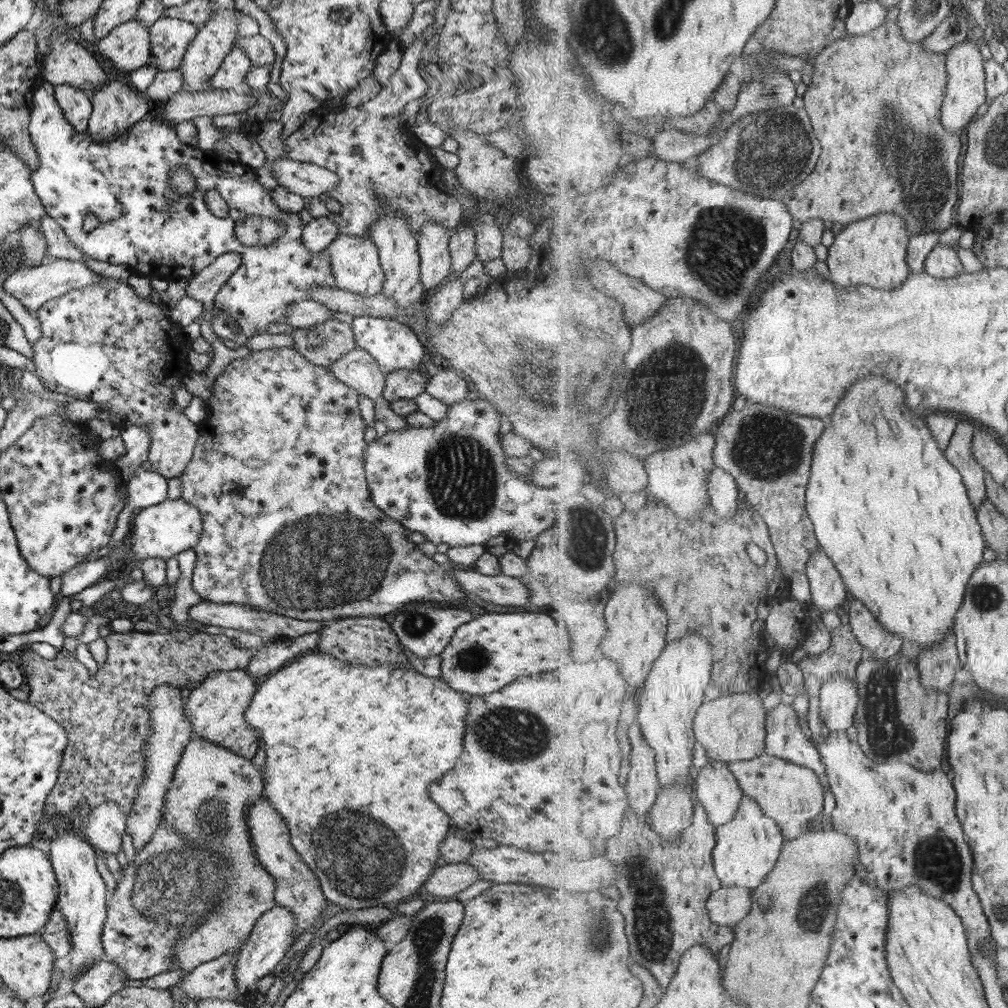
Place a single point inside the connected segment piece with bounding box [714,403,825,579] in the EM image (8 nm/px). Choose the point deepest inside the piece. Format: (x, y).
(784, 441)

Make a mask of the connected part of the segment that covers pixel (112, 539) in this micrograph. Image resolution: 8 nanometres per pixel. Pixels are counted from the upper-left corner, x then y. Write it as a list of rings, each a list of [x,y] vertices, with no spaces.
[[[143,467],[137,468],[135,476],[126,484],[128,501],[121,508],[115,526],[109,536],[109,542],[99,549],[93,549],[86,559],[98,558],[109,554],[109,550],[128,534],[133,513],[142,508],[157,504],[166,498],[167,479]]]

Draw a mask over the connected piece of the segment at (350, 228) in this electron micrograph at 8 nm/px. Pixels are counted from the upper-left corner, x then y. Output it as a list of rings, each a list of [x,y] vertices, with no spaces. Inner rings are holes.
[[[431,24],[411,47],[404,48],[398,67],[373,98],[356,107],[345,107],[341,112],[323,114],[321,126],[319,116],[304,120],[284,141],[287,159],[323,167],[336,174],[335,189],[324,196],[305,199],[304,208],[308,208],[312,218],[325,216],[333,222],[338,235],[369,237],[369,230],[383,216],[383,208],[391,214],[401,214],[413,236],[429,222],[445,228],[448,238],[463,225],[457,197],[441,181],[443,168],[431,160],[428,147],[417,141],[411,131],[405,133],[397,125],[401,108],[415,103],[426,91],[419,63],[421,45],[430,29]],[[325,197],[341,205],[337,214],[324,208]]]

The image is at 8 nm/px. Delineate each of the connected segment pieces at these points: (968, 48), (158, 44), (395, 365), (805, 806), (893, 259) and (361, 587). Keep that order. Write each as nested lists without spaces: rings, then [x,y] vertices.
[[[970,41],[957,43],[946,53],[948,89],[942,106],[941,120],[946,129],[953,132],[965,132],[969,122],[976,118],[981,104],[988,102],[988,80],[985,72],[986,60],[979,50],[979,44]]]
[[[161,15],[155,22],[148,26],[150,42],[150,55],[155,58],[154,66],[158,71],[168,71],[180,68],[180,62],[185,48],[192,42],[197,27],[190,22]]]
[[[363,314],[353,317],[350,328],[356,346],[366,350],[375,359],[378,366],[385,370],[385,373],[401,369],[412,371],[421,367],[423,346],[407,326],[391,319],[369,317]]]
[[[767,753],[751,760],[731,762],[729,766],[744,790],[744,796],[757,800],[764,813],[778,822],[785,840],[799,838],[799,834],[809,828],[811,821],[821,816],[825,804],[824,784],[812,768]]]
[[[881,214],[844,226],[828,248],[830,280],[839,288],[869,285],[890,290],[899,288],[911,275],[907,261],[911,233],[899,214]]]
[[[265,348],[257,351],[252,351],[249,357],[231,360],[223,369],[221,374],[215,379],[213,383],[213,393],[207,399],[205,416],[196,423],[198,437],[191,458],[183,473],[178,477],[181,479],[181,498],[186,503],[192,504],[193,507],[199,511],[202,520],[202,531],[196,545],[192,548],[196,554],[195,564],[191,573],[191,588],[199,595],[199,598],[203,601],[209,601],[219,604],[248,604],[258,610],[264,610],[265,612],[275,612],[281,616],[289,616],[296,618],[297,620],[321,620],[325,622],[332,622],[338,618],[355,617],[355,616],[376,616],[383,615],[401,608],[406,602],[451,602],[453,604],[465,604],[465,602],[476,601],[479,604],[484,604],[478,601],[472,594],[467,594],[464,590],[460,589],[460,586],[453,580],[448,574],[447,567],[435,563],[433,559],[423,555],[415,544],[405,537],[406,528],[403,528],[396,520],[391,520],[383,511],[379,510],[370,500],[370,494],[368,494],[368,488],[366,488],[365,480],[365,466],[364,466],[364,452],[366,443],[363,440],[363,427],[365,425],[364,420],[361,418],[360,410],[357,404],[358,392],[349,388],[346,384],[343,384],[340,380],[336,379],[336,376],[330,371],[330,367],[324,367],[321,365],[314,365],[311,361],[308,361],[304,355],[295,348]]]

